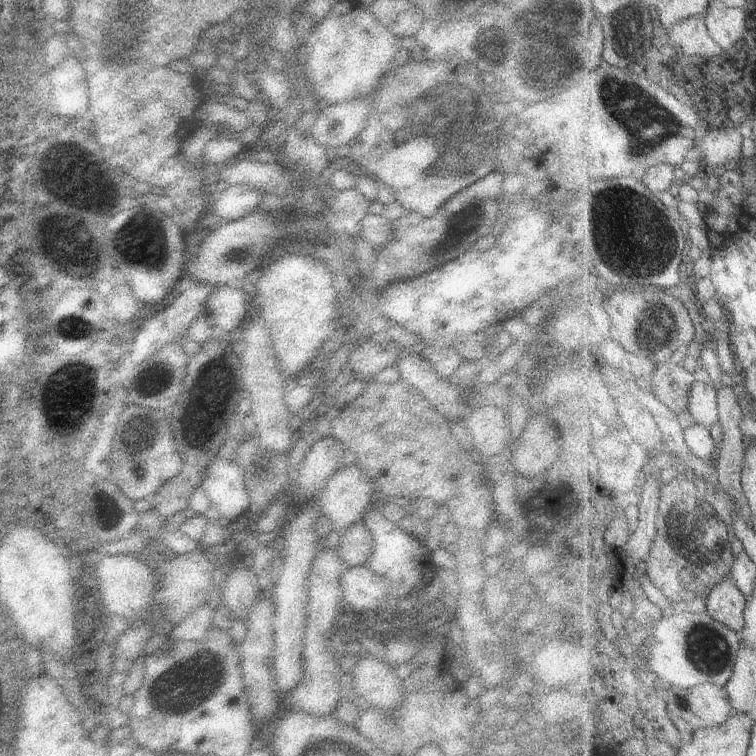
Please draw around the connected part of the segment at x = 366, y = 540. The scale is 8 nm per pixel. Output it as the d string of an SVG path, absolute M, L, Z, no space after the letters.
M363 520L356 521L337 541L338 552L349 567L368 564L373 551L374 538Z

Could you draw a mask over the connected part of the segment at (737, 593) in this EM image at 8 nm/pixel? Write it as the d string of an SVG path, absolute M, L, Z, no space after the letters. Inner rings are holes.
M732 577L723 580L705 600L708 611L716 620L741 633L746 619L748 597Z

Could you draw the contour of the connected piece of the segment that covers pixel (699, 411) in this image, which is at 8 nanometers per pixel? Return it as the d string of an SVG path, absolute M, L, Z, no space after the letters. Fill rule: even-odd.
M696 381L689 400L689 412L701 425L716 424L721 420L719 411L719 392L714 384Z

